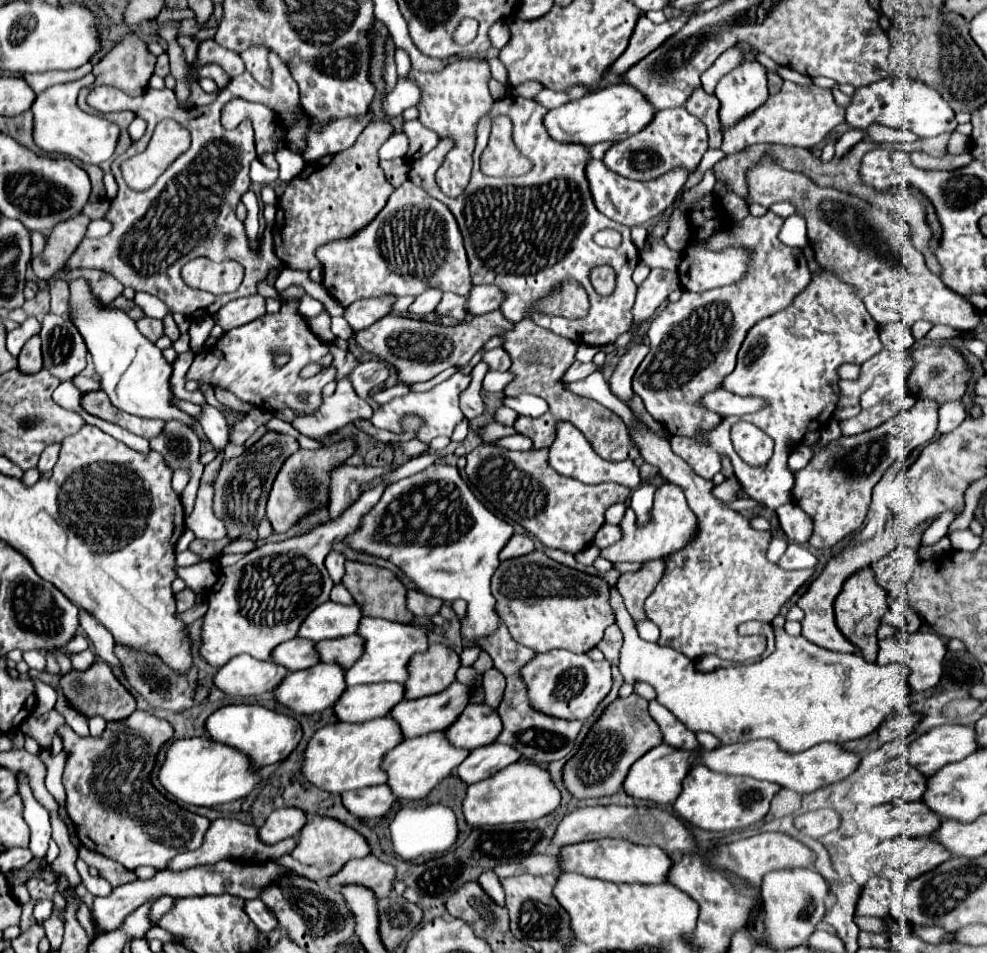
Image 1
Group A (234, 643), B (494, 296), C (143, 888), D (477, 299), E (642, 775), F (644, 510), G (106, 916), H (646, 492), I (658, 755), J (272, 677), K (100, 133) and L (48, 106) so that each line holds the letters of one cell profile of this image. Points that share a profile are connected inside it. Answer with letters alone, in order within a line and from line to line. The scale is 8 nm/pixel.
A
B D
C G
E I
F H
J
K L

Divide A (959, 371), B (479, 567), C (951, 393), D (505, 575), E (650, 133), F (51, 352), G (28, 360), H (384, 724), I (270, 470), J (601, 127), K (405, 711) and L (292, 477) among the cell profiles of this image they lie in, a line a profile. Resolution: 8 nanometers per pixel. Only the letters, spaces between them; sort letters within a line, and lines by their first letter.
A C
B
D
E
F
G
H
I
J
K
L

